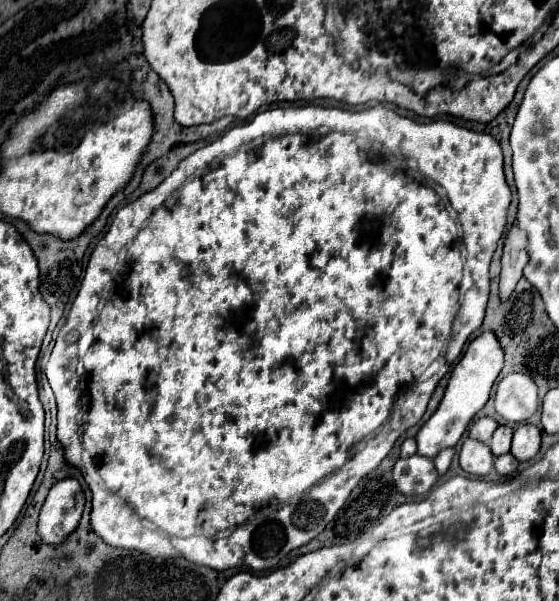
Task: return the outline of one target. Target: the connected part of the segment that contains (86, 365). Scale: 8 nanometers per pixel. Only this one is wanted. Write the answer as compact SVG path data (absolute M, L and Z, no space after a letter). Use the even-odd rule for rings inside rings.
M321 98L302 103L311 106L270 108L258 112L248 124L228 129L216 141L184 158L158 188L146 192L136 202L126 204L116 214L108 234L100 240L88 260L82 288L78 290L66 324L58 332L46 364L46 376L58 402L58 442L64 448L66 462L82 472L94 494L92 528L106 544L140 550L154 558L183 557L214 570L236 568L242 566L242 562L256 572L276 568L292 550L308 544L326 528L356 484L388 456L394 442L410 426L418 424L438 380L458 360L468 336L482 326L490 292L488 268L498 240L504 234L508 206L512 202L512 192L502 170L500 144L490 134L480 134L448 120L420 124L398 116L384 106L367 108L369 102L350 106ZM326 102L332 102L335 108L312 106L312 103ZM264 288L272 290L262 298ZM106 290L109 293L120 290L122 300L106 304ZM81 390L84 391L84 410L78 407ZM102 480L120 498L112 496ZM256 514L265 515L265 519L262 521L261 517L257 522L250 522L249 519Z

